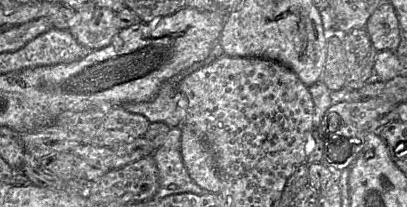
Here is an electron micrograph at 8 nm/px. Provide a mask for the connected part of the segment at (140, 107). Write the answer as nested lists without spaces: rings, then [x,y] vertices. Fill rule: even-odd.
[[[219,39],[204,61],[196,63],[166,80],[152,100],[125,104],[126,110],[143,115],[150,123],[162,122],[170,128],[180,127],[185,122],[188,105],[186,98],[179,94],[180,82],[192,72],[209,65],[222,55],[223,50]]]

